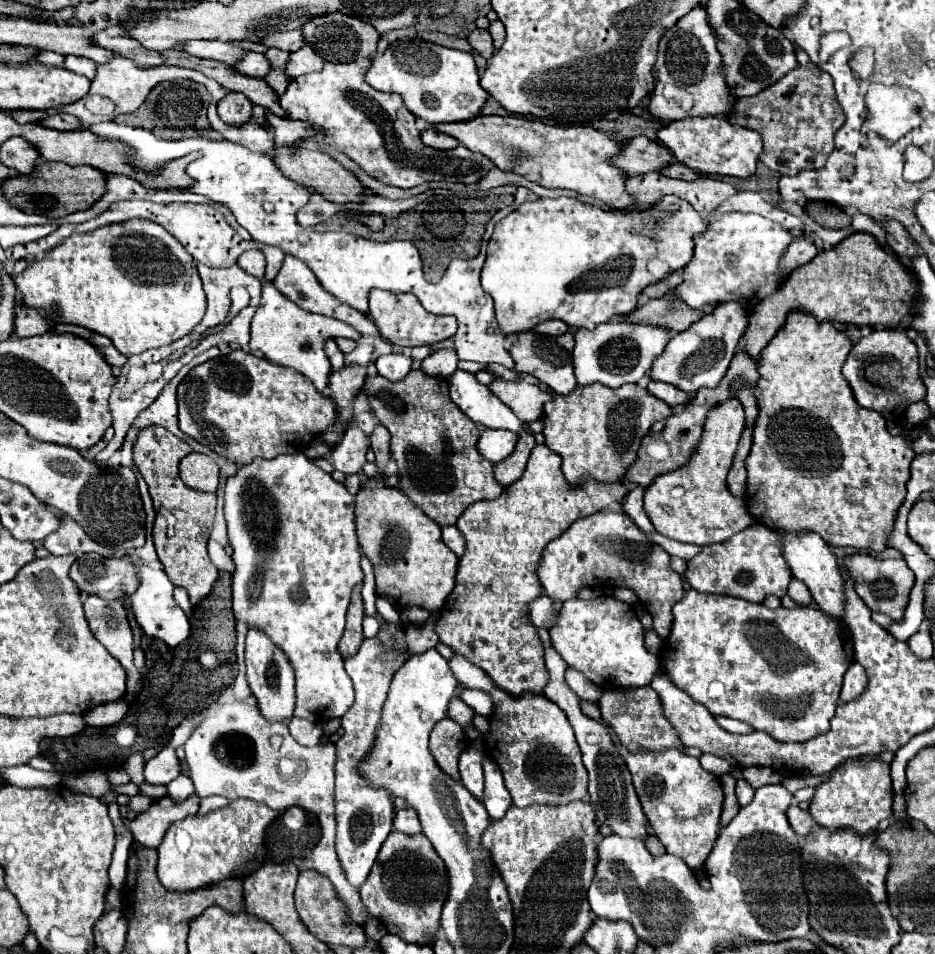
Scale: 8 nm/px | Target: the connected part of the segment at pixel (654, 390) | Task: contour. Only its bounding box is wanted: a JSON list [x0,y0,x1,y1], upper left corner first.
[648,379,690,407]

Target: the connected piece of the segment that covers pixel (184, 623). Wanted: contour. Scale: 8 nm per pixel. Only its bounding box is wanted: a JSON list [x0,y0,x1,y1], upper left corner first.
[130,563,190,647]

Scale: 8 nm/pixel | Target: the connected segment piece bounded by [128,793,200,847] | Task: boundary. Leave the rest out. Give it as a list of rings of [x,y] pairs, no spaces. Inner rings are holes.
[[[194,793],[192,797],[188,797],[186,801],[174,801],[170,797],[162,797],[162,799],[154,799],[152,805],[144,811],[144,813],[138,813],[132,821],[128,821],[128,829],[132,831],[134,835],[134,841],[142,843],[144,847],[158,847],[162,843],[162,837],[164,833],[168,831],[168,827],[174,823],[174,821],[180,821],[180,819],[186,819],[188,815],[196,815],[198,813],[198,807],[200,807],[200,797]]]

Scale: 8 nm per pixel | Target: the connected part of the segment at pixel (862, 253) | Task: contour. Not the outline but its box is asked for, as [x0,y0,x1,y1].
[742,233,918,357]

